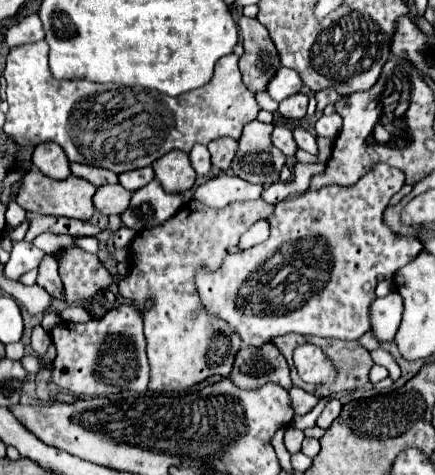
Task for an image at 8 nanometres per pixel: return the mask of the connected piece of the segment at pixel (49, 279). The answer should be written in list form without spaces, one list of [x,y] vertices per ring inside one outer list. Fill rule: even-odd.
[[[47,254],[39,266],[39,278],[37,284],[47,288],[47,292],[51,292],[51,296],[55,296],[55,300],[63,300],[63,284],[57,272],[57,262]]]

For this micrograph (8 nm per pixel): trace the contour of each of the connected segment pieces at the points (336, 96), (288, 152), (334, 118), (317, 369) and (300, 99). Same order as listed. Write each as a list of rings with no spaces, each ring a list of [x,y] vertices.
[[[321,90],[315,94],[315,98],[317,98],[317,112],[321,114],[327,104],[337,104],[339,100],[343,100],[343,94],[333,92],[333,90]]]
[[[279,126],[279,128],[273,130],[273,144],[275,144],[285,156],[295,156],[295,152],[297,152],[297,144],[295,144],[293,132],[291,132],[291,128],[287,128],[287,126]]]
[[[337,112],[331,116],[321,116],[315,122],[315,134],[323,138],[335,138],[339,134],[339,128],[341,128],[341,116]]]
[[[307,342],[307,344],[301,344],[299,348],[295,348],[293,362],[295,362],[295,368],[303,382],[309,382],[309,384],[335,382],[335,376],[337,376],[335,366],[331,364],[329,356],[315,344]]]
[[[299,92],[299,94],[283,100],[283,104],[279,104],[277,112],[285,120],[301,120],[307,114],[307,96]]]

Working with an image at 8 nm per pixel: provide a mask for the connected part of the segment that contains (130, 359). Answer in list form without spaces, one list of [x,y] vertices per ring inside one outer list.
[[[147,300],[143,308],[137,304],[119,304],[103,318],[83,324],[61,320],[61,324],[49,332],[57,350],[51,374],[53,382],[79,398],[111,396],[123,390],[145,392],[149,382],[149,364],[145,356],[143,312],[149,310],[151,304],[151,300]]]

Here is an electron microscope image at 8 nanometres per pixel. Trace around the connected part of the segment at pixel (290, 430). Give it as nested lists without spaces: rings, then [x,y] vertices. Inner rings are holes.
[[[289,426],[285,432],[284,444],[287,450],[293,455],[301,450],[304,438],[304,431]]]

